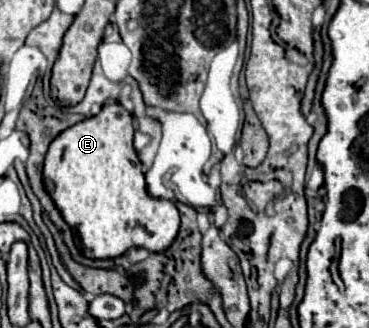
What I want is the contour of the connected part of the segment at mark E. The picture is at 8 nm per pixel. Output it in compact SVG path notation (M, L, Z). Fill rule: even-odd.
M109 104L109 106L103 106L101 112L93 118L87 118L75 126L71 126L69 130L63 130L49 146L49 154L45 156L45 170L43 170L43 186L45 190L49 192L55 208L61 212L63 220L69 224L69 228L75 232L77 236L77 242L79 242L79 248L83 252L83 256L87 258L93 258L93 260L107 260L107 258L117 258L117 256L123 256L129 248L145 248L149 252L165 252L173 240L177 238L177 232L179 232L179 212L177 212L177 206L169 200L159 200L159 198L153 198L149 196L149 192L145 190L145 176L143 176L143 168L141 168L141 162L137 158L137 152L133 150L133 118L129 116L129 112L121 106L121 104Z

